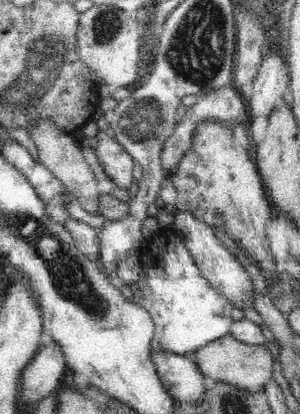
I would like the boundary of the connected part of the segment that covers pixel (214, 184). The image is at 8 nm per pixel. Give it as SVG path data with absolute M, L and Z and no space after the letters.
M215 121L200 122L196 133L192 136L192 149L180 160L178 172L174 178L177 198L173 209L191 213L191 215L214 228L223 228L246 254L250 260L258 264L258 270L264 276L266 284L274 284L280 280L276 271L276 258L270 249L270 240L266 236L266 222L271 218L270 202L266 197L265 188L258 172L253 154L246 152L231 128Z

